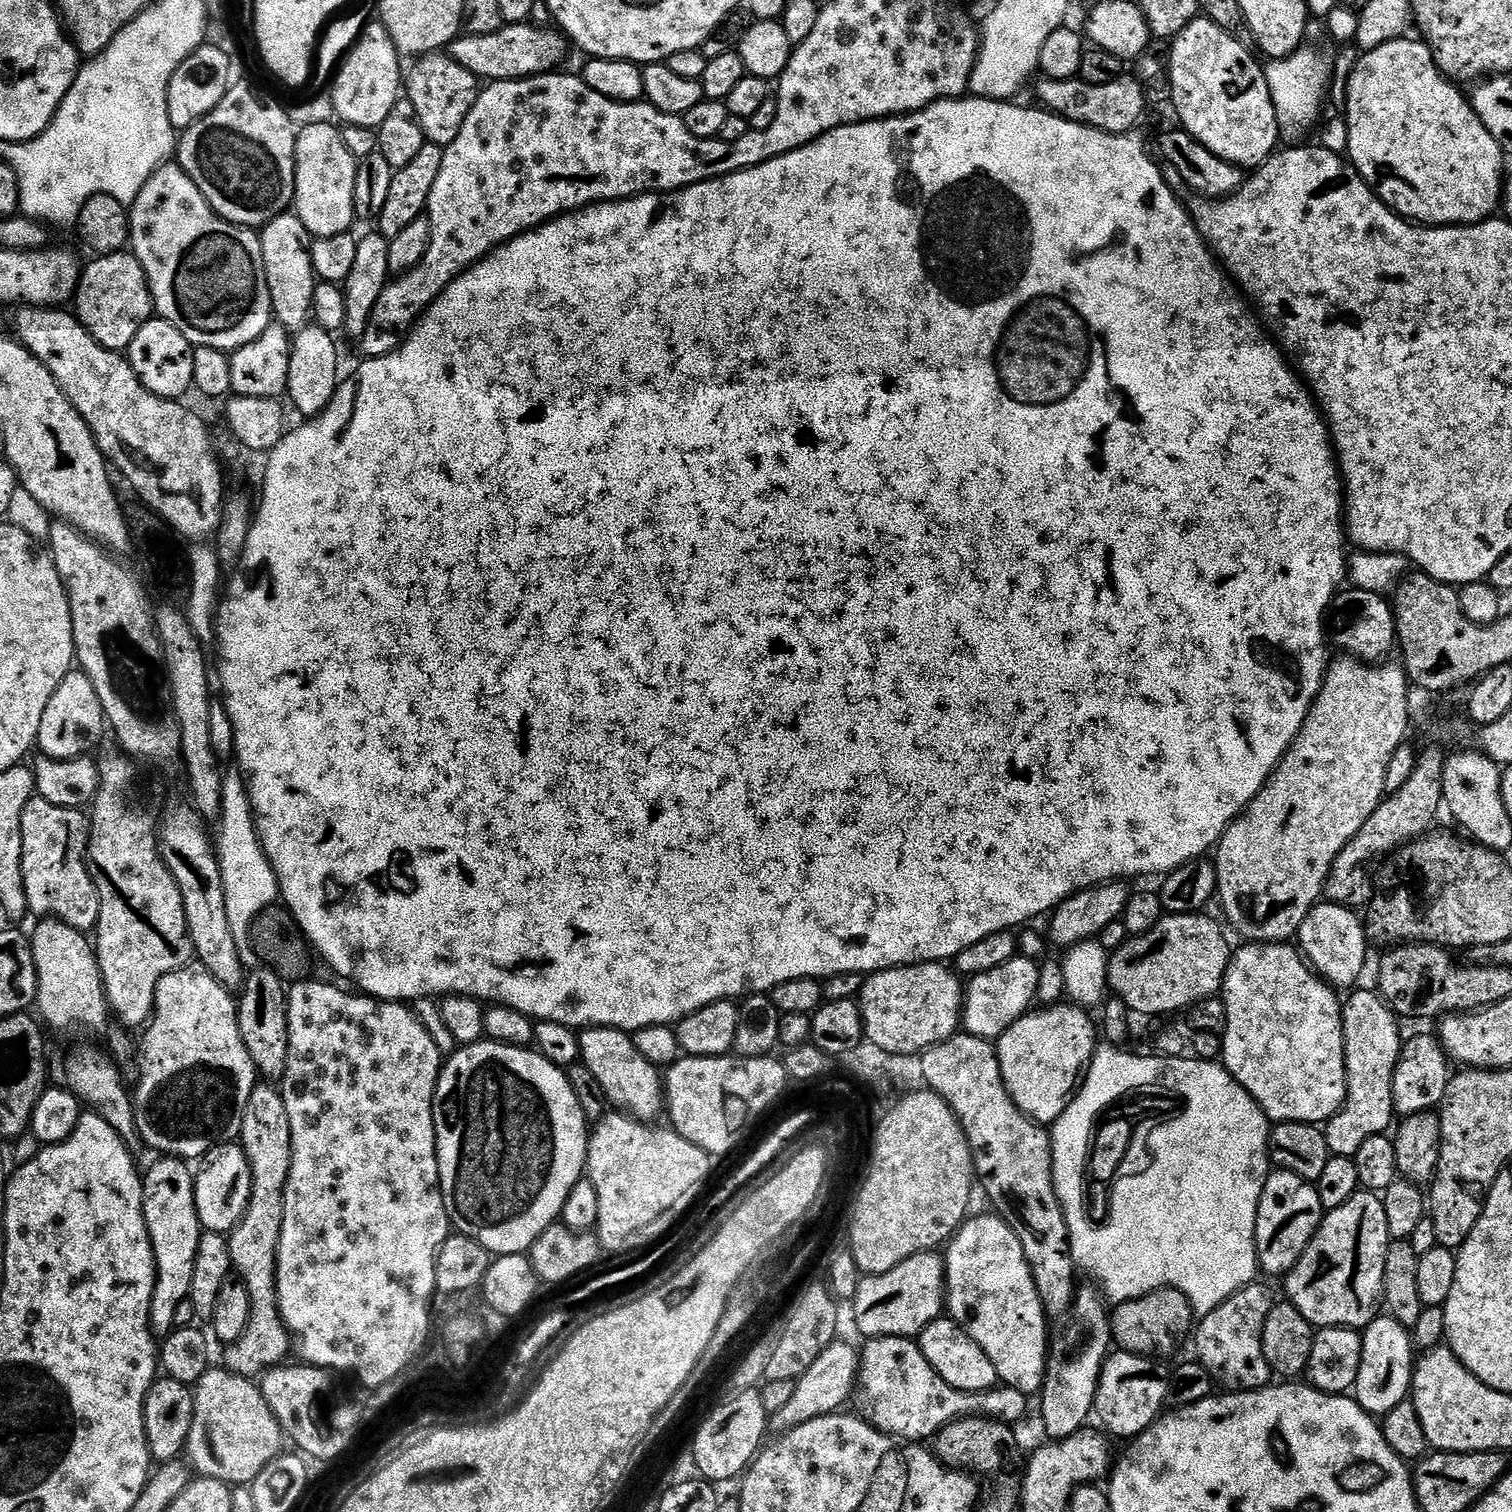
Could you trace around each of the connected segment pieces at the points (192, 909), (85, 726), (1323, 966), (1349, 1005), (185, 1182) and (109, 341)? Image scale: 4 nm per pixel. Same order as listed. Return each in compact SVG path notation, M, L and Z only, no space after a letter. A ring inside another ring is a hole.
M167 853L165 855L167 866L175 871L175 881L178 882L184 909L186 910L186 918L188 919L188 935L192 938L192 946L195 955L199 957L208 973L218 978L221 984L229 990L236 990L245 983L246 971L240 963L242 963L241 954L238 952L238 947L235 946L234 934L231 933L230 922L227 914L227 889L224 884L202 884L202 878L196 870L196 866L190 862L190 858L180 856L176 853Z
M73 670L62 678L62 686L54 690L54 698L46 702L46 714L42 714L42 726L38 737L39 751L55 760L74 760L85 755L92 744L92 735L96 732L96 723L102 720L99 699L95 688L80 670Z
M1321 902L1313 906L1310 914L1306 914L1298 933L1299 951L1306 957L1316 975L1337 990L1355 989L1364 972L1364 963L1368 960L1370 940L1361 917L1359 920L1356 916L1359 915L1349 907Z
M1353 991L1349 995L1353 996L1342 1004L1348 1096L1343 1108L1326 1124L1328 1150L1333 1156L1355 1157L1368 1138L1385 1135L1389 1131L1387 1128L1391 1129L1394 1124L1394 1070L1402 1047L1401 1021L1379 991L1360 991Z
M160 1158L147 1169L143 1177L144 1221L148 1227L148 1237L152 1239L152 1249L156 1255L156 1289L152 1299L152 1330L156 1334L173 1331L177 1323L179 1303L189 1299L194 1278L194 1262L198 1258L201 1226L196 1209L196 1181L193 1173L188 1173L189 1165L179 1158Z
M131 251L105 254L94 260L81 271L80 284L74 297L75 315L104 349L127 351L138 330L154 314L148 279Z

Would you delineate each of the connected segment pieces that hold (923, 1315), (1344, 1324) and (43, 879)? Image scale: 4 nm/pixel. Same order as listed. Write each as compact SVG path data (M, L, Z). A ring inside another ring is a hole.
M939 1251L919 1252L906 1262L894 1266L881 1276L864 1276L861 1279L855 1299L850 1307L856 1311L856 1328L864 1335L864 1338L877 1336L906 1336L909 1338L919 1337L920 1331L930 1322L941 1319L946 1308L946 1260Z
M1357 1190L1351 1198L1342 1202L1342 1206L1331 1209L1325 1215L1320 1228L1303 1252L1302 1258L1287 1277L1287 1299L1299 1310L1302 1318L1306 1318L1317 1329L1355 1328L1363 1330L1367 1328L1382 1308L1382 1297L1386 1292L1386 1262L1389 1258L1389 1246L1393 1240L1389 1234L1388 1217L1383 1199L1377 1193Z
M39 794L33 796L30 802L26 802L26 810L22 810L22 882L26 886L28 910L33 917L36 915L36 918L55 918L66 922L71 928L76 928L80 932L87 933L89 930L95 929L100 923L100 895L95 884L91 882L85 882L85 884L68 884L68 847L72 844L72 831L75 830L76 823L80 820L80 815L81 813L77 809L54 806L54 802L46 802L46 798L42 798Z

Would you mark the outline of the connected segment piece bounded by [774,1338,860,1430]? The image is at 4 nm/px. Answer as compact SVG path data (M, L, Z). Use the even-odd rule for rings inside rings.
M843 1338L833 1340L832 1344L826 1346L820 1353L817 1360L804 1374L796 1380L796 1389L794 1396L782 1407L782 1410L774 1416L774 1424L780 1427L780 1430L791 1430L798 1424L805 1424L807 1420L813 1420L819 1416L831 1416L839 1413L844 1403L851 1401L856 1387L856 1373L860 1370L860 1354L857 1345L847 1344Z

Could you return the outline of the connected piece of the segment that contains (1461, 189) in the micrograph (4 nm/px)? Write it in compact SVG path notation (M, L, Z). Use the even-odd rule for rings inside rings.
M1408 39L1391 40L1374 50L1364 52L1357 59L1356 71L1352 73L1348 83L1348 101L1342 113L1349 130L1347 159L1352 167L1359 172L1360 177L1371 186L1376 197L1387 208L1392 209L1396 215L1404 217L1409 222L1415 222L1421 226L1467 226L1481 224L1483 220L1493 219L1501 207L1504 195L1504 181L1506 179L1506 173L1504 173L1506 157L1504 152L1498 146L1498 142L1494 142L1490 130L1486 130L1486 126L1482 126L1478 114L1471 106L1469 97L1467 95L1462 96L1459 90L1456 89L1459 87L1446 79L1444 73L1436 67L1431 48L1419 39L1416 39L1417 41Z

